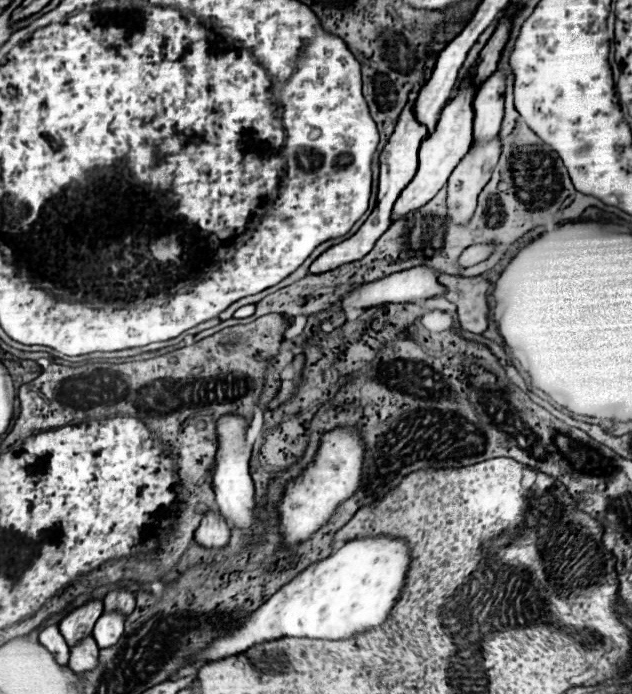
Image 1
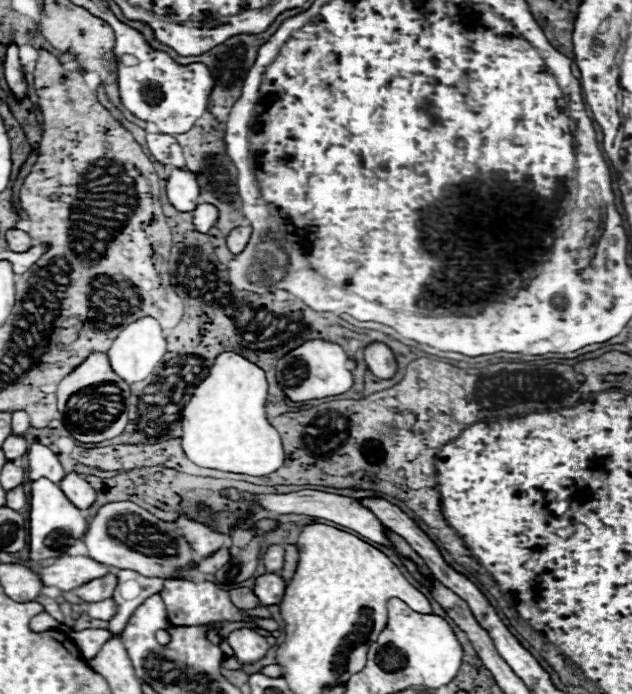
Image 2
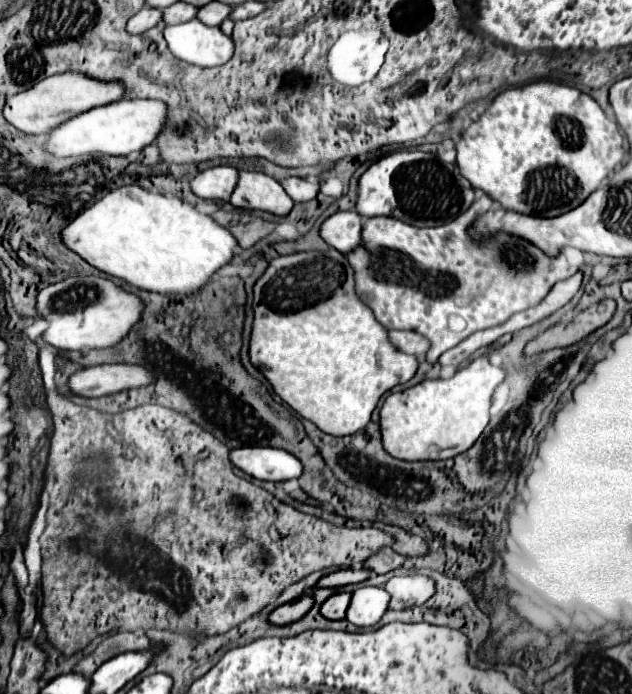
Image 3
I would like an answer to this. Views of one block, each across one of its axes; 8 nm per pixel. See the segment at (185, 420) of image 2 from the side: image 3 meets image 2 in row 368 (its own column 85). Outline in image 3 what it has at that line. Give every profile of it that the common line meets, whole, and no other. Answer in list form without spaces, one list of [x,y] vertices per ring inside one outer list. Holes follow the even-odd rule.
[[[136,184],[110,190],[102,200],[78,214],[64,230],[60,230],[60,238],[68,250],[76,252],[82,260],[100,272],[120,278],[130,286],[146,292],[180,296],[198,292],[218,268],[226,266],[232,260],[232,252],[238,246],[234,236],[224,226],[216,224],[208,214],[196,212],[188,202],[176,196],[154,194]]]

